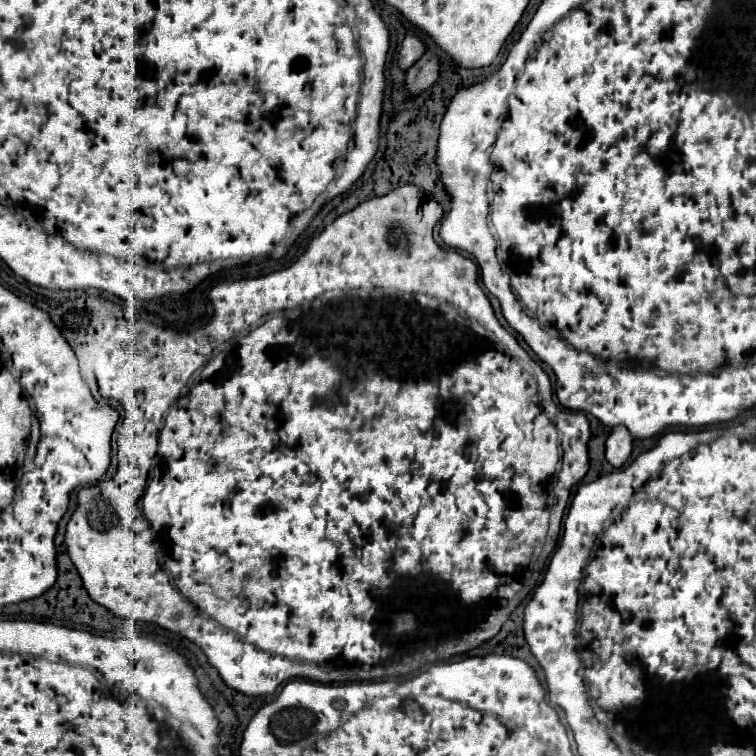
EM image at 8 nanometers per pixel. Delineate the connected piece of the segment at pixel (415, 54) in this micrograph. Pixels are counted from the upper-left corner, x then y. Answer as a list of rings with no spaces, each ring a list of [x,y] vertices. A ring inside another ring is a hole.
[[[415,34],[405,36],[403,48],[401,48],[401,52],[399,52],[399,56],[401,56],[401,68],[403,68],[403,70],[411,68],[413,62],[417,62],[417,58],[421,58],[421,56],[425,54],[425,48],[427,48],[427,46],[425,46],[425,42],[423,42],[419,36],[415,36]]]

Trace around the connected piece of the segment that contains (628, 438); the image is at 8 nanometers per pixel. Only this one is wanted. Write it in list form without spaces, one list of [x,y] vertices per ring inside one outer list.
[[[617,426],[617,428],[613,428],[605,446],[607,446],[607,450],[605,450],[607,460],[615,468],[619,468],[629,460],[631,452],[633,452],[633,436],[629,434],[629,430],[625,426]]]

